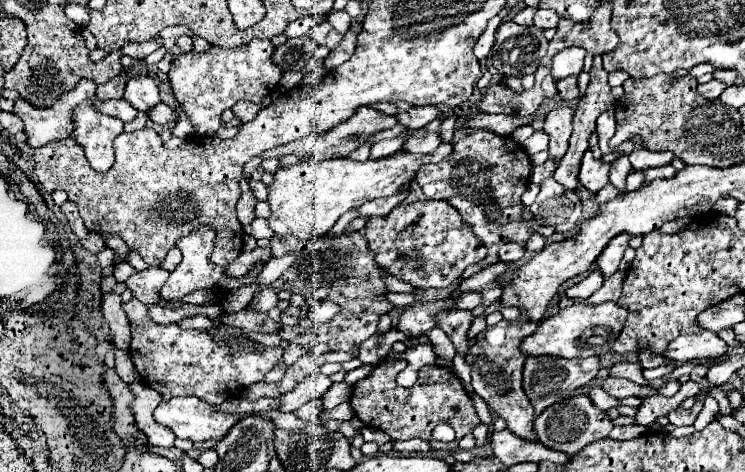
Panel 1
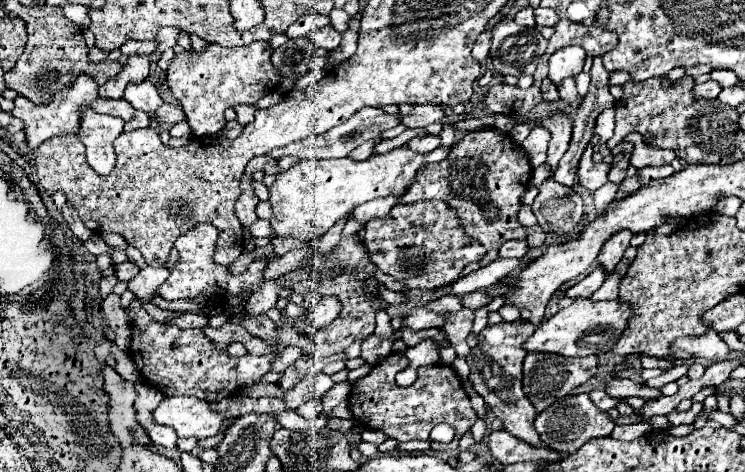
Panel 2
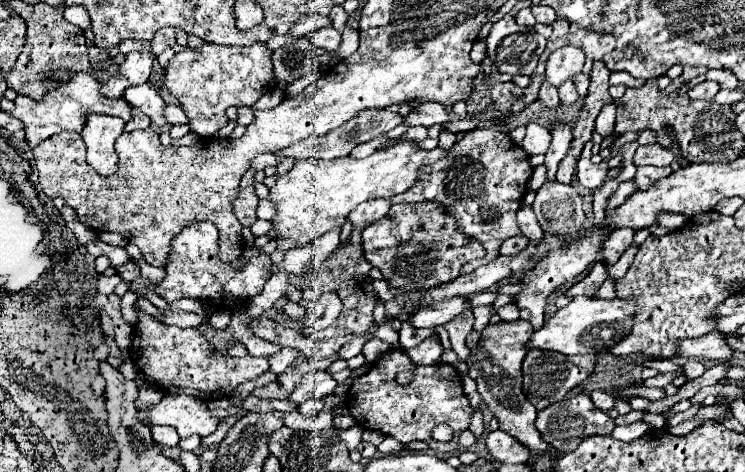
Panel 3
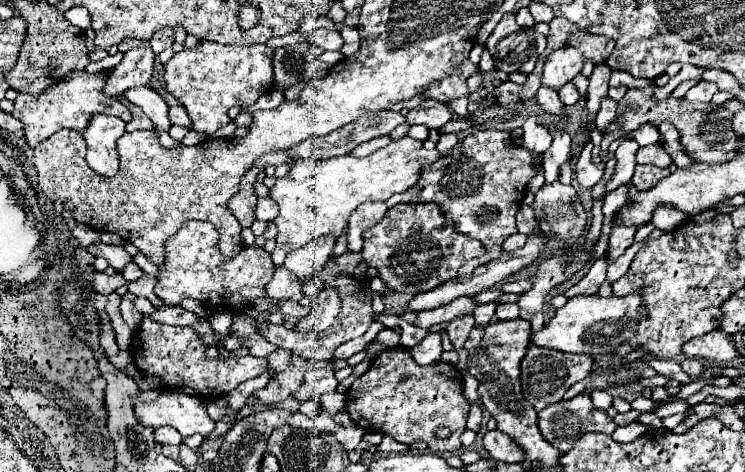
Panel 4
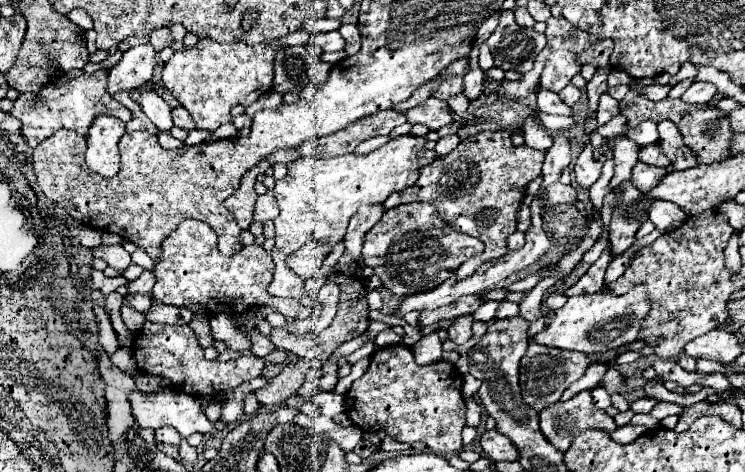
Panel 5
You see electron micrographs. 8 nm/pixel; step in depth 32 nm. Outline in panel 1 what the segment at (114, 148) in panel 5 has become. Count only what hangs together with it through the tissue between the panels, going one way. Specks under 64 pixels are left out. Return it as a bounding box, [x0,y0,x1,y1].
[72,102,124,174]

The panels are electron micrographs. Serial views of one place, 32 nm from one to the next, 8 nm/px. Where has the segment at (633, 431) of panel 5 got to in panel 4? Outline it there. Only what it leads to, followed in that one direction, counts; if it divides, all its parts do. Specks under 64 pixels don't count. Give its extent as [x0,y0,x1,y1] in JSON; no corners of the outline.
[614,422,648,442]

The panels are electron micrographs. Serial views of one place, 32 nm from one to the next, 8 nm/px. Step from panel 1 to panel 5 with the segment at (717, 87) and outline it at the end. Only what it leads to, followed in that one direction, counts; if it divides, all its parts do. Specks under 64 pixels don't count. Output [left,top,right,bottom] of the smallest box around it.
[680,82,716,104]

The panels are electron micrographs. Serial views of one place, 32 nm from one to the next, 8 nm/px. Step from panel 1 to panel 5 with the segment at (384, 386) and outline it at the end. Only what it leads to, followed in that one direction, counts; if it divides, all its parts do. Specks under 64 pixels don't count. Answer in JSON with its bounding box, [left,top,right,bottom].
[344,344,466,454]

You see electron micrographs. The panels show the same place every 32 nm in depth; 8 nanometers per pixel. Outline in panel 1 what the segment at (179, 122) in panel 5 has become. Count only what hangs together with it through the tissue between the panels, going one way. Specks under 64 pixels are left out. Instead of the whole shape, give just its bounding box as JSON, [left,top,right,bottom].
[148,104,180,126]

